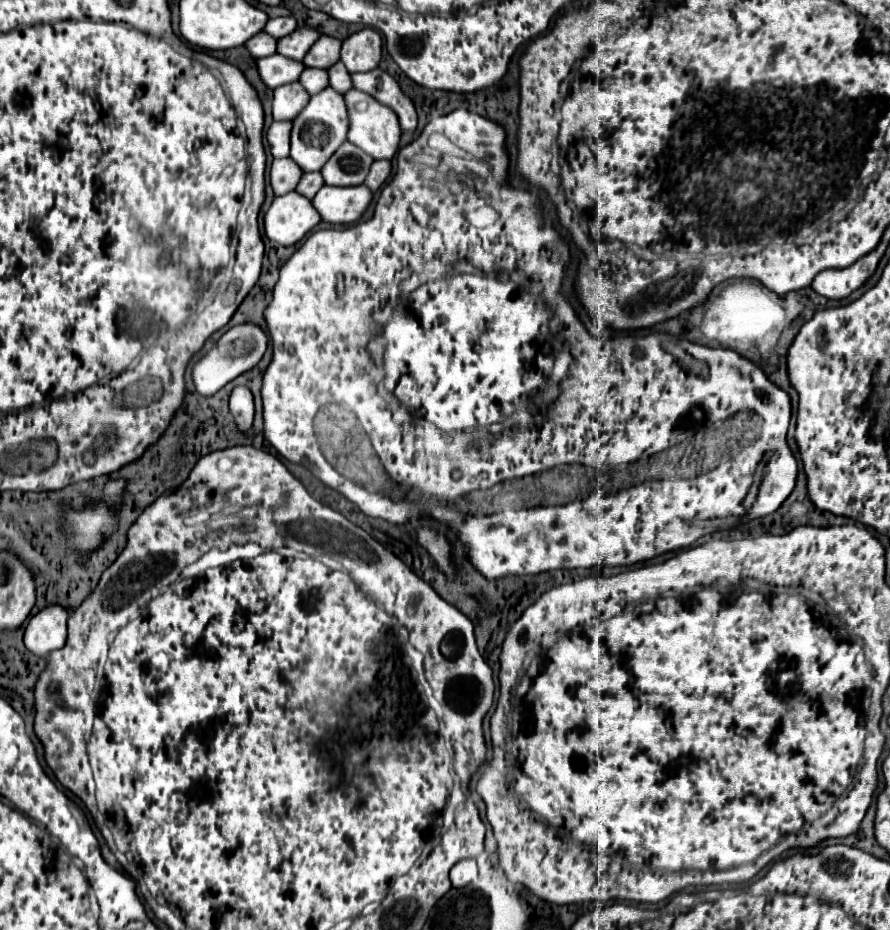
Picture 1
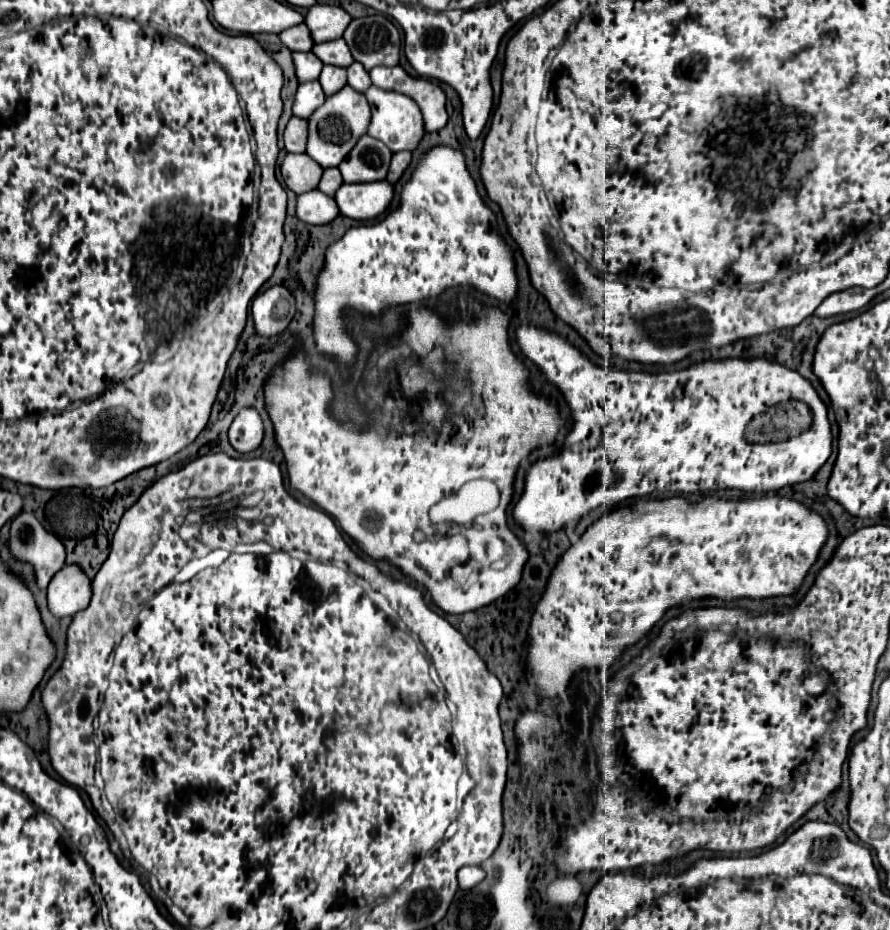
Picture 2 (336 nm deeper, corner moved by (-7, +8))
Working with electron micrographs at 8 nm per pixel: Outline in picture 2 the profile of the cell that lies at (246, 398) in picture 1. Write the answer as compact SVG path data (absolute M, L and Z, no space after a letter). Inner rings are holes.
M243 408L229 428L231 446L237 452L247 454L247 452L255 450L261 444L261 440L263 440L261 416L257 414L255 408Z

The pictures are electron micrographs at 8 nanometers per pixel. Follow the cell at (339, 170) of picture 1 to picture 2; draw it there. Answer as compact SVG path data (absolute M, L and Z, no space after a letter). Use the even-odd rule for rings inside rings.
M361 136L355 148L339 164L345 182L377 182L385 180L393 152L371 136Z

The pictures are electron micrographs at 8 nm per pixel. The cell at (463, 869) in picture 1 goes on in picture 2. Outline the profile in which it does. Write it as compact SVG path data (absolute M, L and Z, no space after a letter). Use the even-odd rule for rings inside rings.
M465 866L459 870L459 888L471 890L485 878L485 872L479 866Z

